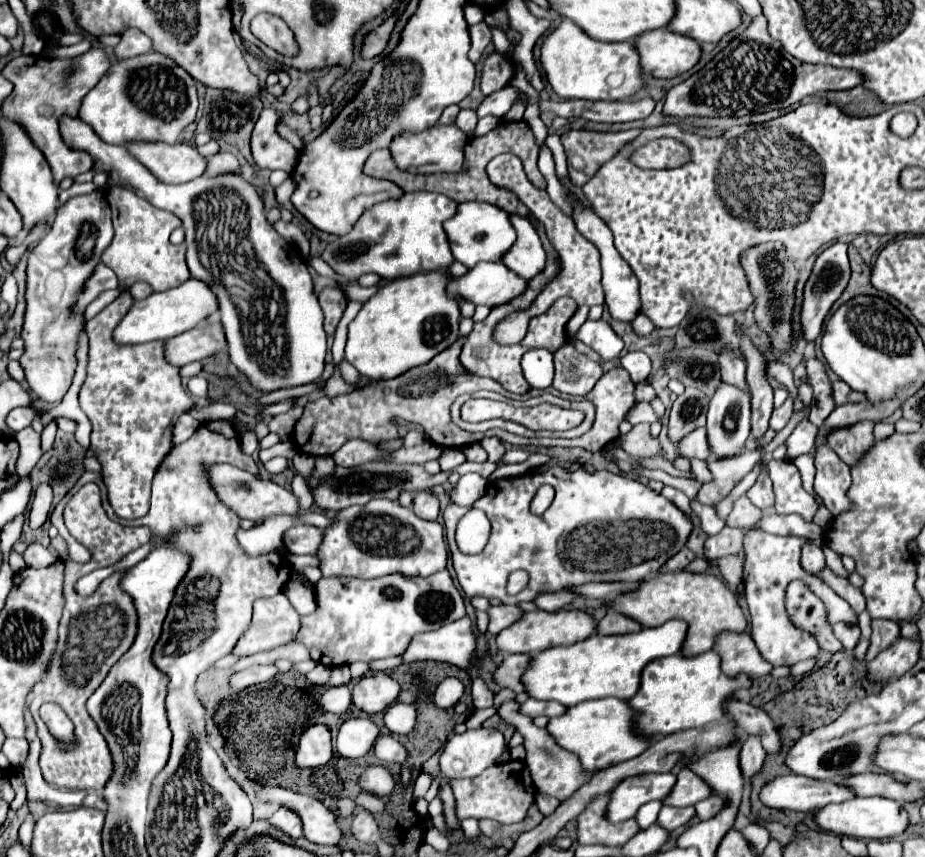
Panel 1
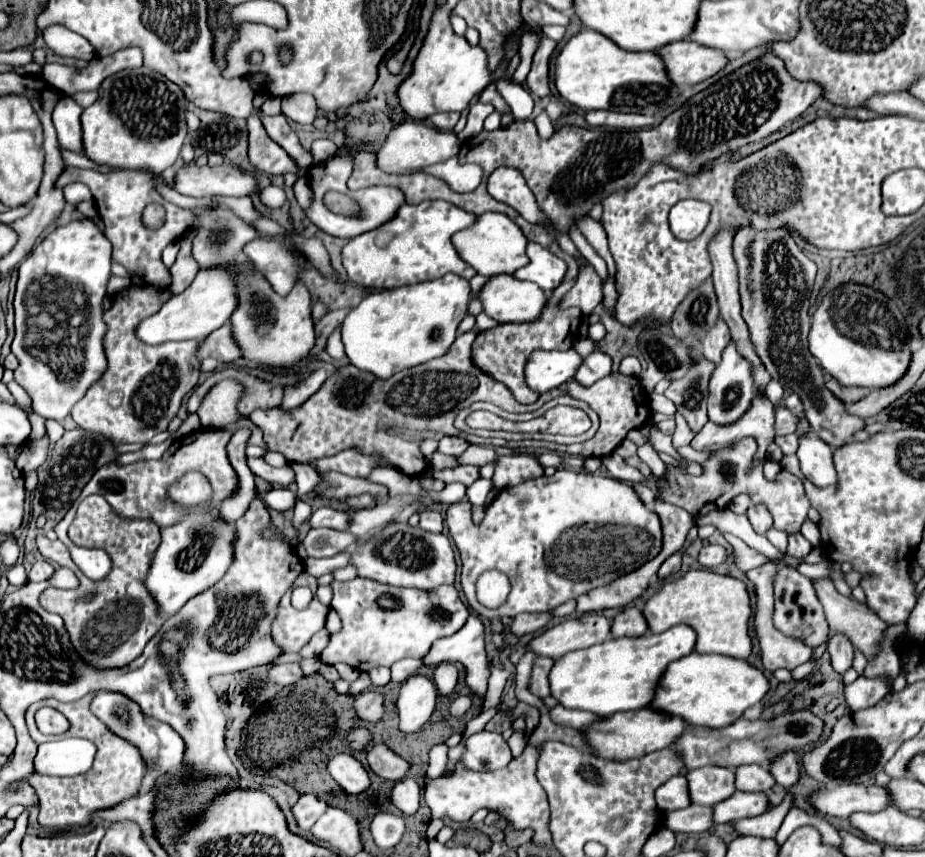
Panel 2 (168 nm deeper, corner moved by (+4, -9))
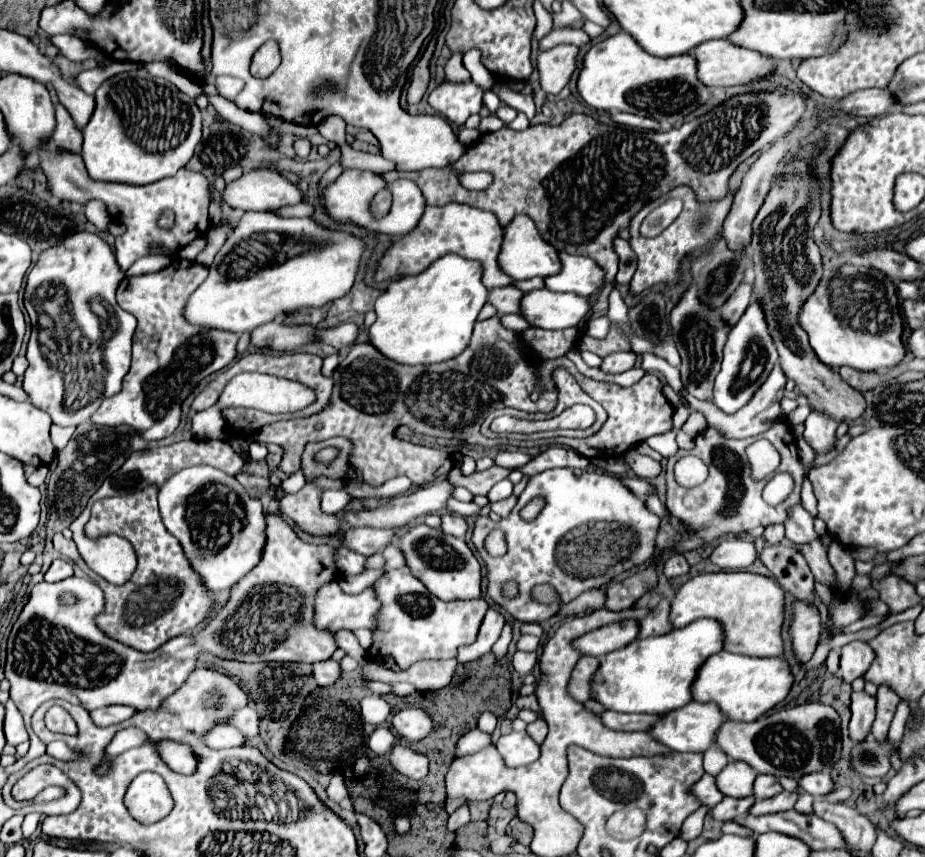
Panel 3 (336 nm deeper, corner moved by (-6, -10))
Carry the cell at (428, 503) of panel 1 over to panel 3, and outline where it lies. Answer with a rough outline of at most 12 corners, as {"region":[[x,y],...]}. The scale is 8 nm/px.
{"region":[[443,514],[441,530],[465,538],[467,520],[457,514]]}

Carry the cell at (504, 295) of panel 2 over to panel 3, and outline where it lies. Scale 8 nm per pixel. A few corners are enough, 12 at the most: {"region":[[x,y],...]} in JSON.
{"region":[[533,290],[521,314],[537,328],[565,330],[591,316],[585,296]]}

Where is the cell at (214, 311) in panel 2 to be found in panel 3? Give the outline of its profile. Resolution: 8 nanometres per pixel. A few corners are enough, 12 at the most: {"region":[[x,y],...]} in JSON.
{"region":[[245,212],[185,318],[243,334],[353,288],[363,236]]}

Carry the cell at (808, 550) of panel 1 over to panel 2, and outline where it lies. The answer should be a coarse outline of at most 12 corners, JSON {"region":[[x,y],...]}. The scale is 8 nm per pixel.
{"region":[[801,533],[789,535],[787,555],[803,561],[811,553]]}

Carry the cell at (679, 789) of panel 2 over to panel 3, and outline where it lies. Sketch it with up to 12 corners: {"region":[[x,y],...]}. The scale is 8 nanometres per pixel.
{"region":[[715,776],[703,778],[691,790],[703,806],[715,806],[725,798]]}

